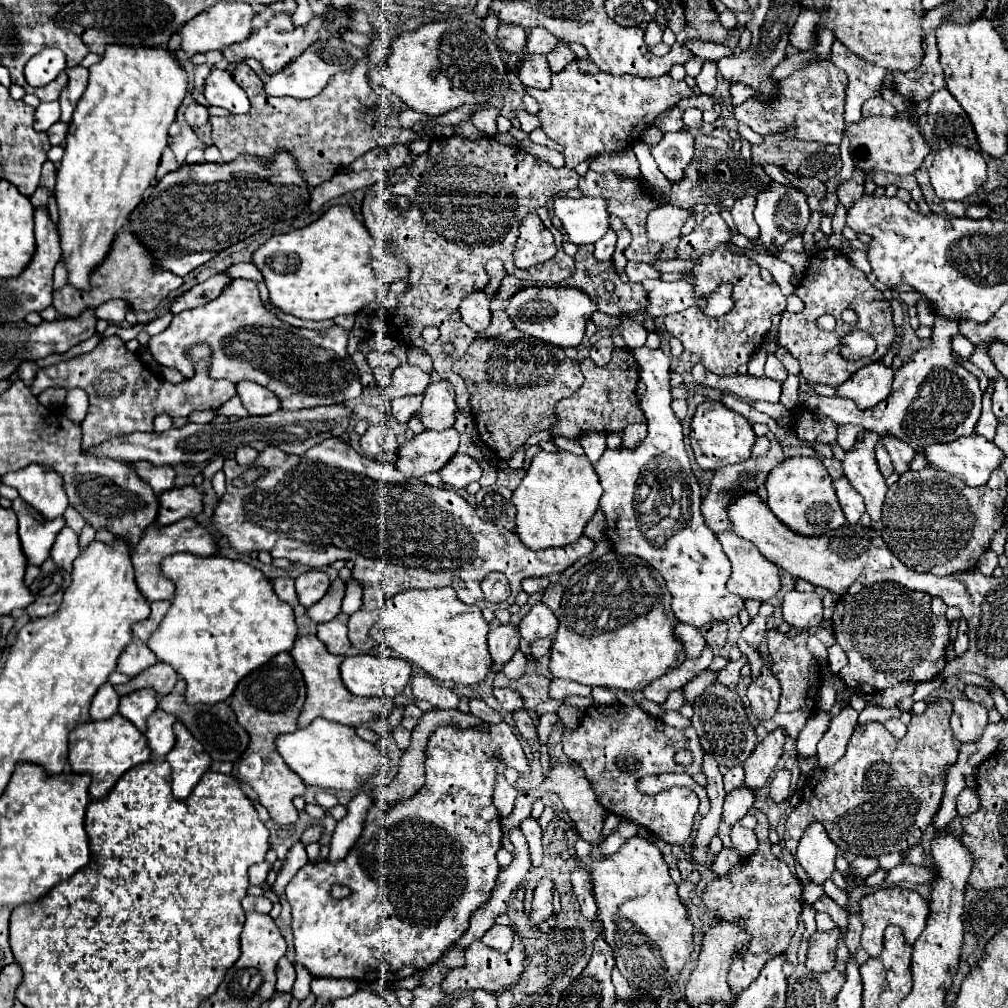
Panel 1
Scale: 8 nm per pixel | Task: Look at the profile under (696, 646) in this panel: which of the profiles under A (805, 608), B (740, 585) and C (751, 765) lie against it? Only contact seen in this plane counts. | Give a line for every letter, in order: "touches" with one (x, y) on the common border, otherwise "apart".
A: apart
B: apart
C: apart

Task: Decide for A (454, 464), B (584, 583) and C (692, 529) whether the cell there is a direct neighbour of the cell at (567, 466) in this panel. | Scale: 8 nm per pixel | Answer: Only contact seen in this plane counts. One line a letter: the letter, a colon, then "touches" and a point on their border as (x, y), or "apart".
A: apart
B: apart
C: touches (599, 483)

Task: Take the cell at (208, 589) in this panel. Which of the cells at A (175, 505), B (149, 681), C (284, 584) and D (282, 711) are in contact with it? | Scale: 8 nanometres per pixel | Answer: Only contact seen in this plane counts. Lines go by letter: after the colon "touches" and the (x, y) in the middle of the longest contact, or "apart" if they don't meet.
A: apart
B: touches (171, 667)
C: touches (278, 596)
D: touches (255, 669)

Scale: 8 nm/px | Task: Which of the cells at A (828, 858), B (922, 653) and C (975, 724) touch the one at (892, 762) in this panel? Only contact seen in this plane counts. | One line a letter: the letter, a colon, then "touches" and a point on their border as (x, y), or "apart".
A: touches (825, 830)
B: apart
C: touches (950, 724)

